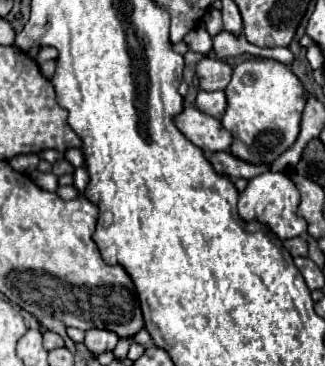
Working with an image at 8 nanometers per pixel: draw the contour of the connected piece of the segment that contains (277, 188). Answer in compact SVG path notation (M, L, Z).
M266 171L254 179L248 181L248 187L244 189L244 193L240 193L240 201L238 201L238 213L242 219L252 221L252 219L260 219L262 223L266 223L280 239L292 239L292 237L300 237L306 233L306 221L302 217L296 215L300 203L300 193L294 185L294 181L284 175L284 173L272 173Z

